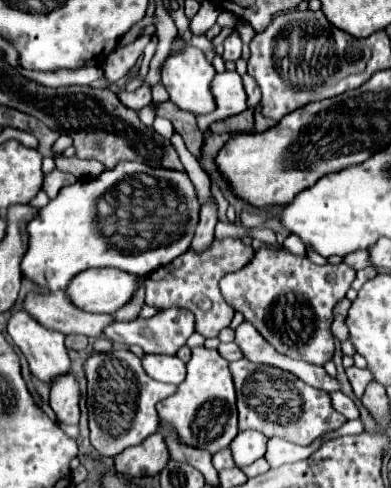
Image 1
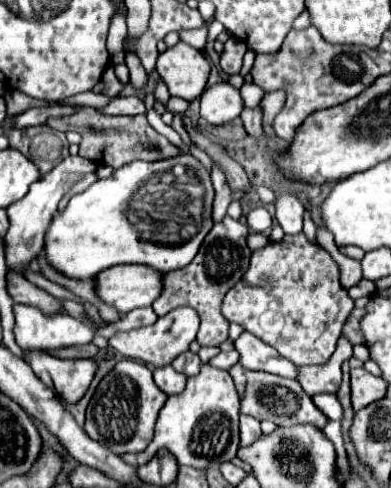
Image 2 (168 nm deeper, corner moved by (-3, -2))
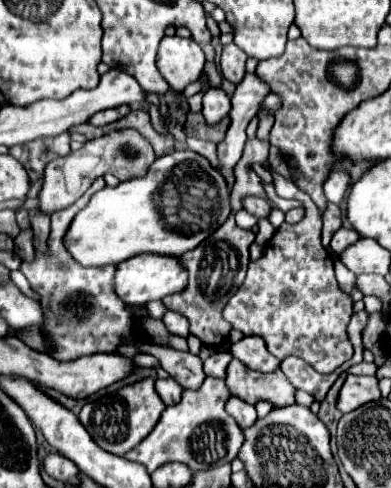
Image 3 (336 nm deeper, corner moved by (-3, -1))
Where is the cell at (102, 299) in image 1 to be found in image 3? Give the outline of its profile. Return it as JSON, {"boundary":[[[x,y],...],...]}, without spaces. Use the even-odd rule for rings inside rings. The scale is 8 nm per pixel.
{"boundary":[[[142,253],[116,265],[114,291],[126,305],[146,305],[148,301],[162,299],[172,293],[180,293],[186,285],[186,273],[180,269],[176,257],[152,257],[152,253]]]}

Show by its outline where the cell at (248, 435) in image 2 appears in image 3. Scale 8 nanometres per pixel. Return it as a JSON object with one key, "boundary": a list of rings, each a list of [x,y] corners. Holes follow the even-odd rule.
{"boundary":[[[234,395],[226,403],[226,411],[236,419],[240,429],[248,429],[248,427],[252,427],[256,423],[256,409],[254,409],[254,405],[250,405],[246,401],[240,401]]]}

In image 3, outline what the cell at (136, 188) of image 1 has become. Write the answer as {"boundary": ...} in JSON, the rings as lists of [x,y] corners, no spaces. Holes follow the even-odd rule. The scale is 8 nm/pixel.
{"boundary":[[[190,149],[174,151],[158,157],[146,175],[132,177],[116,187],[104,187],[96,191],[90,203],[76,213],[66,235],[64,247],[84,267],[102,267],[102,265],[118,265],[140,253],[156,253],[168,257],[180,257],[186,251],[198,247],[212,231],[216,231],[226,217],[232,213],[230,195],[224,177],[210,165],[210,161]]]}

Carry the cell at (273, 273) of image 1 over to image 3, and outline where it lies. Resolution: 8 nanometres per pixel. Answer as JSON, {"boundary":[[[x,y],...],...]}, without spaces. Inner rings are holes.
{"boundary":[[[272,171],[274,177],[274,187],[276,193],[284,199],[298,199],[304,203],[304,219],[296,225],[284,223],[274,237],[264,245],[264,253],[258,261],[250,263],[248,275],[242,283],[242,287],[230,297],[228,305],[224,307],[224,319],[244,335],[258,335],[264,339],[268,351],[278,357],[286,359],[290,355],[304,359],[310,363],[318,373],[332,373],[336,367],[340,367],[344,361],[348,361],[354,353],[352,343],[348,341],[346,335],[346,325],[352,317],[352,297],[344,293],[336,281],[334,275],[334,259],[330,253],[322,247],[320,243],[320,231],[322,231],[322,217],[318,205],[304,193],[300,191],[292,181],[284,179],[276,171]]]}

